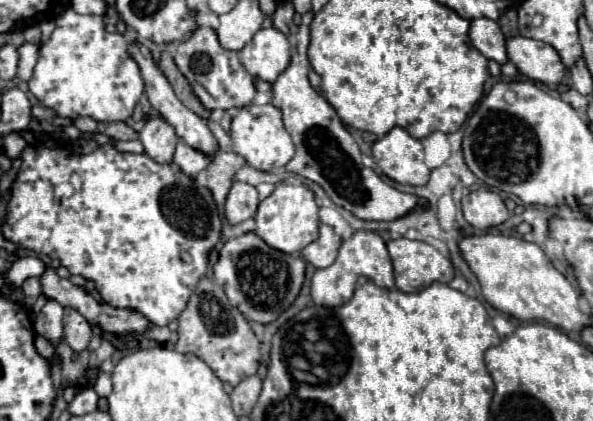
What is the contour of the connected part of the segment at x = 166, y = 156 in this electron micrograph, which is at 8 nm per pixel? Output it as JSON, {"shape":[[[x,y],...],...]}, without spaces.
{"shape":[[[151,118],[139,132],[139,140],[145,146],[145,154],[149,154],[155,162],[171,162],[177,134],[163,118]]]}

